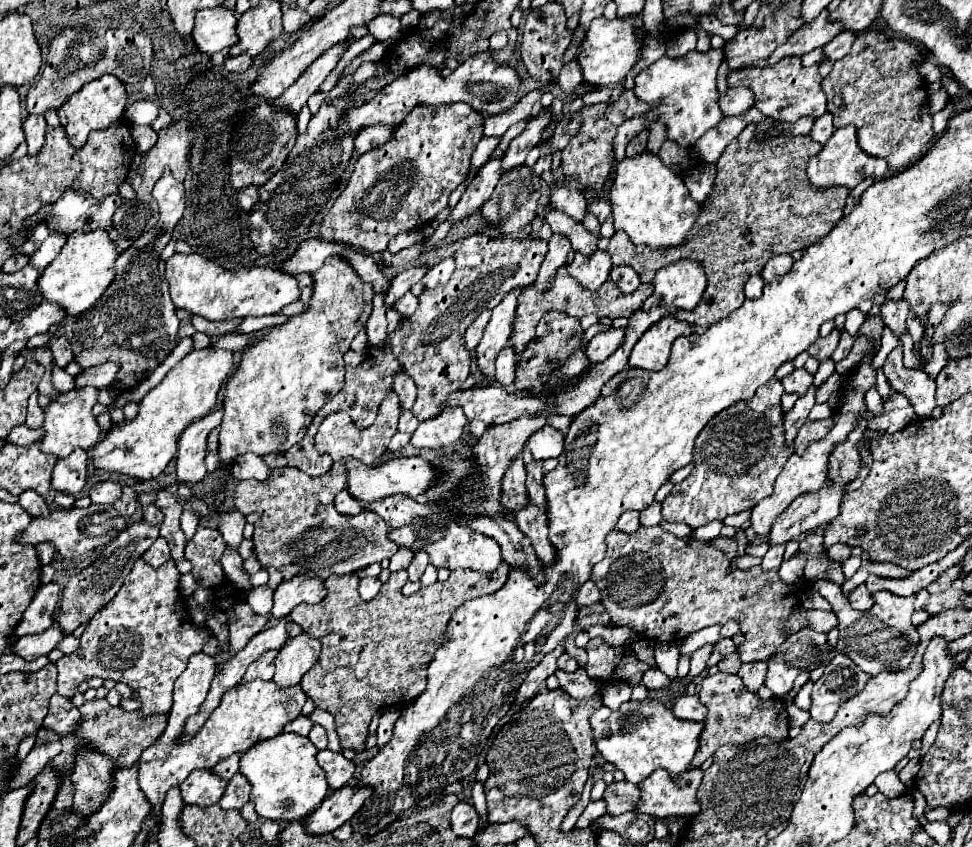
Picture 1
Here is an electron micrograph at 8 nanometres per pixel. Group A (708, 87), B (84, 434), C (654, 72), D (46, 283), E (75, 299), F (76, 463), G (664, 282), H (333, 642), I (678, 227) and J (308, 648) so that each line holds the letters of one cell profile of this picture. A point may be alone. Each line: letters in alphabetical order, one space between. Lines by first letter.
A C
B
D E
F
G
H
I
J

